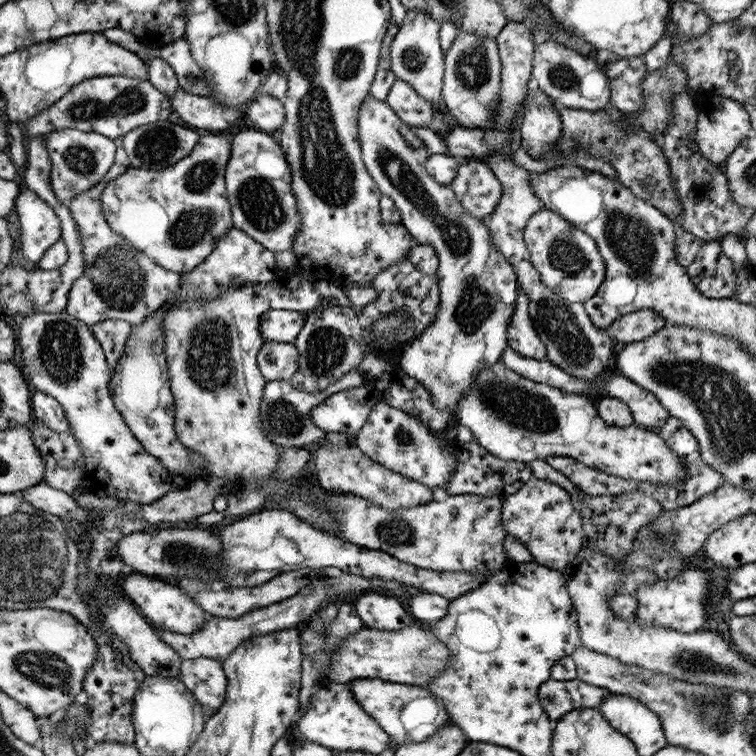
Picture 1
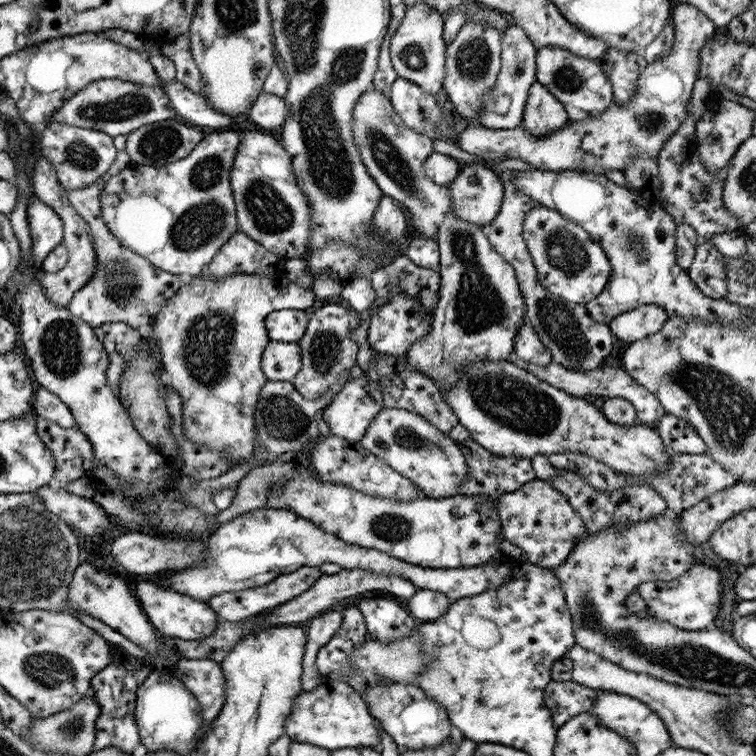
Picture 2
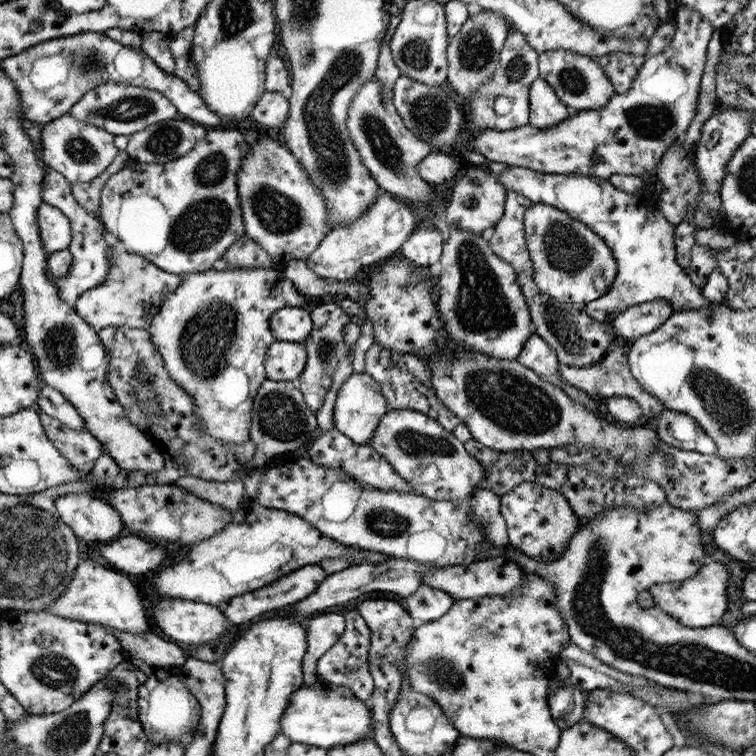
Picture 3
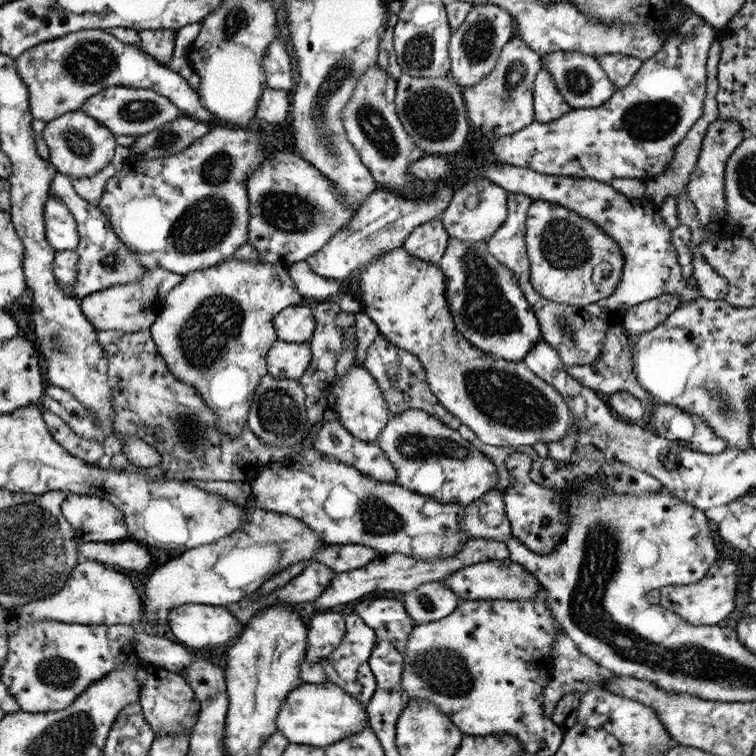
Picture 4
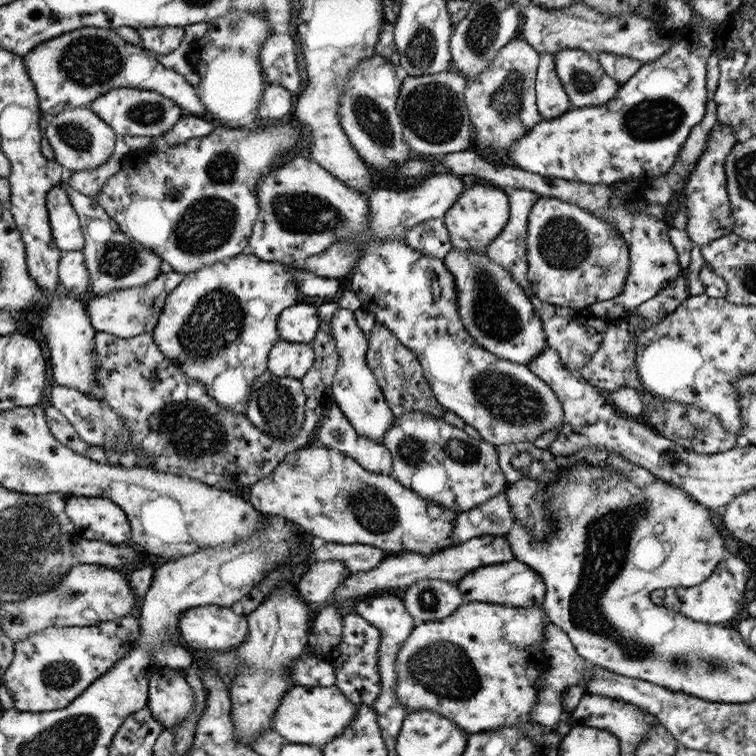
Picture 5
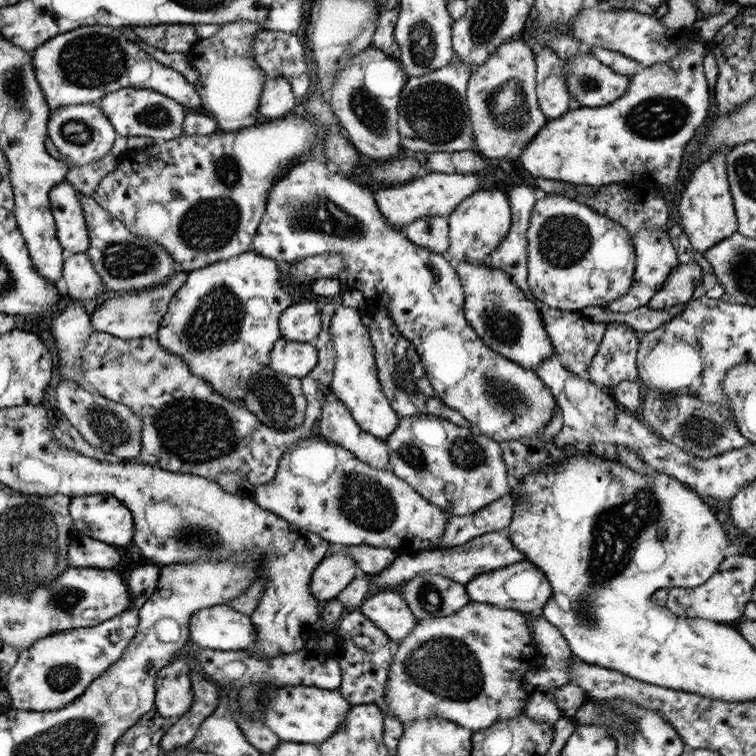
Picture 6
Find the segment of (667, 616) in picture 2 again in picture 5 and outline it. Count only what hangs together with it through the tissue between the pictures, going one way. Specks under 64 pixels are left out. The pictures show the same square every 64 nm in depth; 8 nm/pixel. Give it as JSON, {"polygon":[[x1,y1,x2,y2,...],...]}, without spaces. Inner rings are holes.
{"polygon":[[726,554,725,557,714,566,713,572,697,586,669,587,663,589,663,600,661,605,667,610,679,613,694,622,704,624,718,624,731,620,739,610,743,602,743,592,747,586,747,580,751,578,749,564,739,556]]}

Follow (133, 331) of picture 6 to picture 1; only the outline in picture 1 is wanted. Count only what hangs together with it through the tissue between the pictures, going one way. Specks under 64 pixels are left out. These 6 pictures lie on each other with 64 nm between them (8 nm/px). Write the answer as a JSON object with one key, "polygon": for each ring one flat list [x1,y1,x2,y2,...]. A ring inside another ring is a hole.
{"polygon":[[118,147,113,164,101,179,83,193,71,197,67,203,73,221,77,223,85,270,71,284,64,311,67,316,77,318,88,327,109,318,128,322,132,327,137,326,143,322,145,316,159,309,161,302,173,298,175,290,179,288,179,273,157,266,157,263,145,257,145,254,135,250,125,238,115,234,105,222,101,208,101,191,107,182,125,172,127,167,129,167,127,155,121,147]]}

